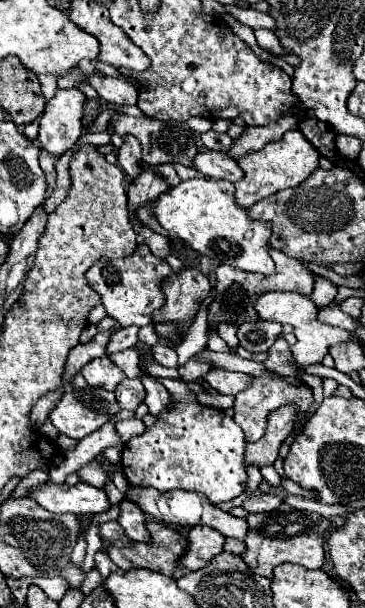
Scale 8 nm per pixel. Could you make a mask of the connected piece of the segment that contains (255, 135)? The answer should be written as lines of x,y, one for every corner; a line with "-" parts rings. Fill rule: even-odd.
285,113
285,117
281,117
277,123
269,123
265,127
245,127
241,137
233,139
233,145
227,151
227,155
231,159
237,159
245,153
261,149
263,145
267,145
271,141
279,141
283,137
283,133
289,129
295,129
297,123
299,123
299,119
295,115

